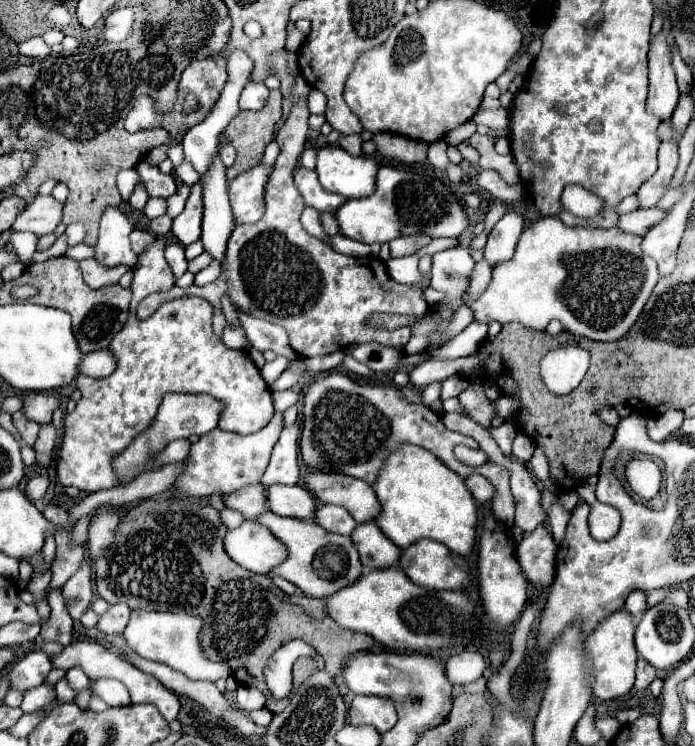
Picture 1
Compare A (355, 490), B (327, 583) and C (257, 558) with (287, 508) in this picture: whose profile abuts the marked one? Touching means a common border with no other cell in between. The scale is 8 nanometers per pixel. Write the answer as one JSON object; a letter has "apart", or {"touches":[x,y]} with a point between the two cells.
{"A":{"touches":[312,495]},"B":{"touches":[289,516]},"C":"apart"}

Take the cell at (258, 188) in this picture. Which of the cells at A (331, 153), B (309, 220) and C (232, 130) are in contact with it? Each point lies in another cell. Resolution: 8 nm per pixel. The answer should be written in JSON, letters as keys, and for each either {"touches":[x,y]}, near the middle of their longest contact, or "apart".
{"A":"apart","B":"apart","C":{"touches":[244,171]}}

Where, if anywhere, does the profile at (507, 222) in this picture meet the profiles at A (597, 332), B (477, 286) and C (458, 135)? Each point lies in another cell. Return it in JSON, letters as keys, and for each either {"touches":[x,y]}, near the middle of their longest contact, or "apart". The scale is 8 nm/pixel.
{"A":{"touches":[514,250]},"B":{"touches":[487,261]},"C":"apart"}

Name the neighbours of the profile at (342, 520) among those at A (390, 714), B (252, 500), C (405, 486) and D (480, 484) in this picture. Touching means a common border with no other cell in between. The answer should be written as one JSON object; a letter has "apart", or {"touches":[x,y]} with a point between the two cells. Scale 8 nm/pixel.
{"A":"apart","B":"apart","C":"apart","D":"apart"}

